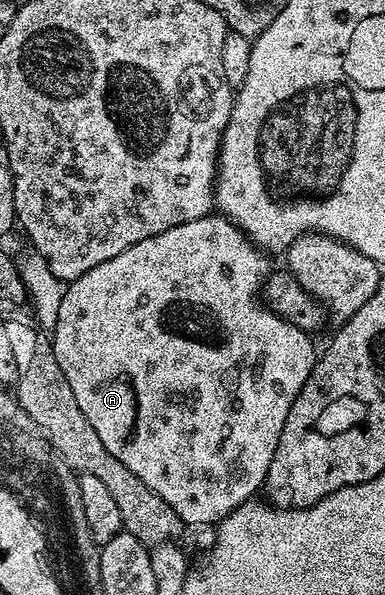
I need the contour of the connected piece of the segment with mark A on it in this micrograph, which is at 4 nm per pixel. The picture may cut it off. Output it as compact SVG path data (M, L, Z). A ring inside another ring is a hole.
M209 215L202 219L194 219L190 223L178 223L178 227L162 231L162 235L150 235L150 239L134 243L134 247L126 247L122 255L114 255L114 259L106 259L106 263L90 267L86 275L71 281L65 288L68 290L59 294L62 308L58 311L58 323L56 328L51 330L50 336L54 356L65 372L66 380L78 399L79 407L82 407L86 419L102 439L105 449L119 462L124 463L130 471L134 471L147 487L157 492L188 527L215 526L239 505L253 500L261 492L290 407L316 365L318 347L316 349L315 343L308 338L311 337L309 330L300 329L294 323L280 317L260 298L264 278L270 272L268 260L269 254L258 249L235 223L223 215Z

